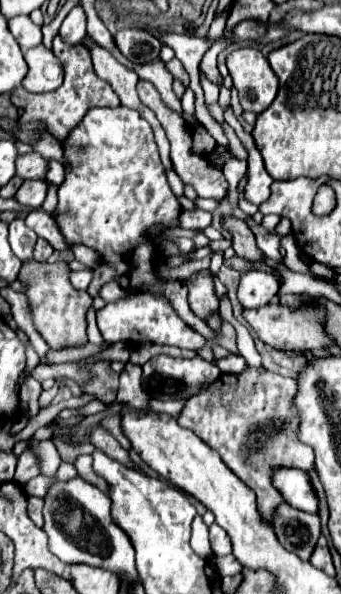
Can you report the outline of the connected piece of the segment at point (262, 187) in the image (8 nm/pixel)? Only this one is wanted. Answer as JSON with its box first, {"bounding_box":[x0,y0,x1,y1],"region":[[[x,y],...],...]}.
{"bounding_box":[224,108,272,206],"region":[[[228,108],[228,110],[224,112],[224,118],[226,118],[226,122],[234,128],[234,132],[238,134],[238,138],[244,142],[244,146],[246,146],[246,150],[248,150],[248,184],[246,184],[246,198],[248,198],[252,204],[260,206],[260,204],[270,196],[272,178],[270,178],[270,174],[268,174],[266,168],[264,168],[262,156],[260,156],[260,152],[256,150],[252,136],[250,136],[250,134],[242,128],[242,124],[234,118],[232,108]]]}

